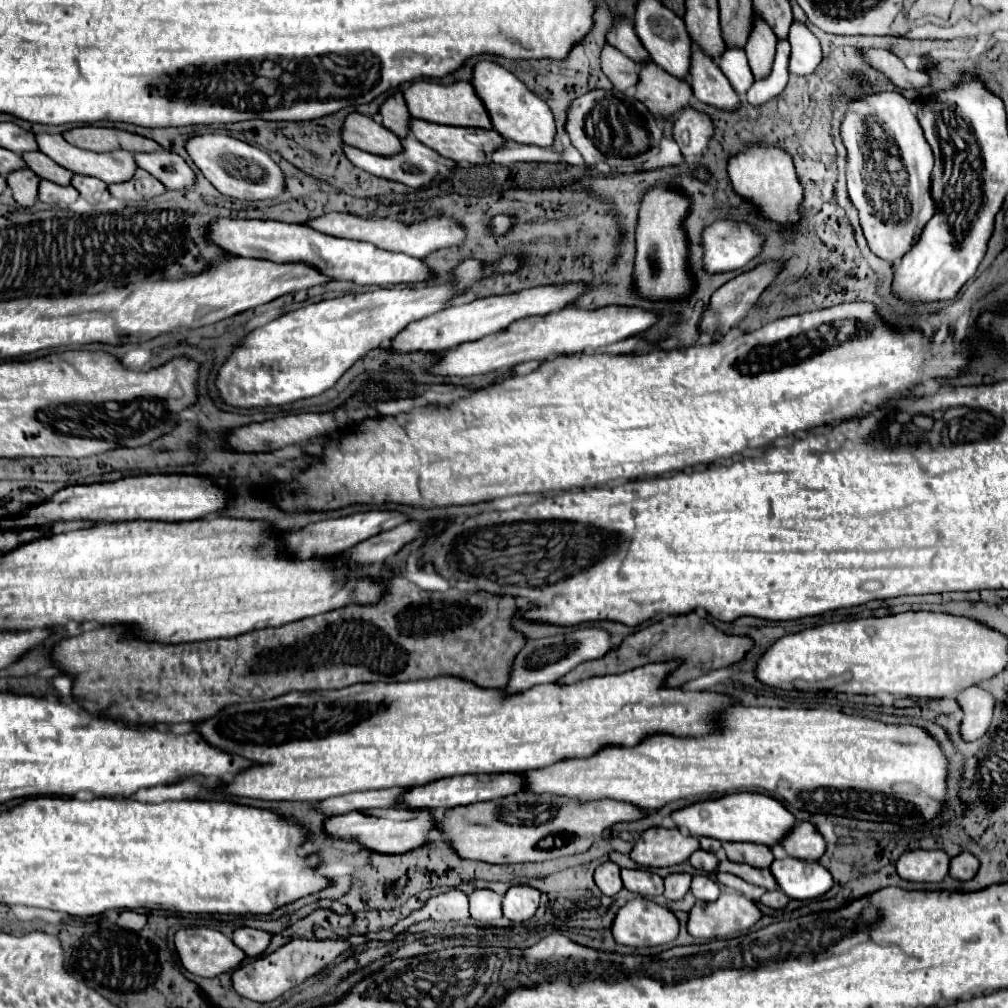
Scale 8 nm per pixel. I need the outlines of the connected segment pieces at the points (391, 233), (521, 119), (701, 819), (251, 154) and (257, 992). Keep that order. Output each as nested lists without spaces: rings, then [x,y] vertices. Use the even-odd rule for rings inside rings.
[[[325,213],[315,219],[307,219],[303,225],[313,227],[319,233],[331,235],[331,237],[343,237],[343,239],[355,239],[355,241],[367,241],[377,245],[379,249],[385,251],[399,251],[417,259],[423,259],[439,249],[449,249],[449,247],[459,247],[465,239],[465,229],[461,223],[455,219],[449,219],[445,215],[441,217],[427,217],[419,223],[401,223],[395,219],[369,219],[369,217],[359,217],[353,213]]]
[[[485,59],[475,63],[471,83],[475,85],[475,93],[479,93],[479,99],[485,101],[487,113],[491,113],[493,129],[503,139],[509,139],[521,145],[551,147],[555,137],[555,123],[553,123],[551,109],[543,99],[539,99],[533,91],[529,91],[523,81],[519,81],[513,73],[509,73],[499,63]]]
[[[731,793],[719,799],[699,801],[687,805],[679,811],[671,813],[671,819],[679,829],[689,831],[693,837],[711,837],[719,841],[749,841],[749,843],[763,843],[771,849],[779,845],[783,835],[787,835],[793,825],[795,817],[783,807],[781,801],[763,795],[763,793]]]
[[[205,133],[205,135],[195,135],[195,137],[189,137],[189,139],[185,141],[185,151],[187,151],[187,161],[189,161],[191,165],[195,165],[195,167],[199,169],[199,173],[201,173],[201,175],[203,175],[203,177],[205,177],[205,179],[207,179],[207,181],[209,181],[209,183],[211,183],[211,185],[213,185],[213,187],[215,187],[215,189],[217,189],[217,191],[221,193],[221,195],[227,195],[227,197],[235,197],[235,199],[247,199],[247,201],[261,201],[261,199],[269,199],[269,197],[277,197],[279,193],[283,193],[283,173],[281,173],[279,165],[277,165],[277,163],[275,163],[275,161],[273,161],[273,159],[271,159],[271,157],[269,157],[269,155],[267,155],[265,151],[261,151],[261,149],[257,149],[257,147],[249,145],[249,143],[243,143],[243,141],[239,141],[239,139],[233,139],[233,137],[229,137],[229,135],[223,135],[223,133]],[[269,163],[275,163],[275,167],[277,167],[277,169],[275,169],[275,171],[261,171],[261,169],[259,169],[259,167],[269,167]]]
[[[291,939],[289,943],[285,943],[283,947],[279,947],[273,953],[267,953],[259,959],[253,959],[249,963],[243,963],[241,967],[237,967],[231,973],[231,987],[245,999],[251,1001],[273,1001],[279,995],[283,995],[285,991],[289,991],[291,987],[295,987],[295,983],[303,983],[309,975],[319,973],[333,957],[337,957],[341,951],[349,949],[351,943],[345,939],[325,939],[325,941],[307,941],[307,939]]]

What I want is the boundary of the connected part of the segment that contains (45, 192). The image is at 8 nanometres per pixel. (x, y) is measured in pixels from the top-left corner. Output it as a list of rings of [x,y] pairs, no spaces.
[[[41,179],[41,183],[39,183],[37,199],[43,203],[65,203],[65,205],[69,205],[77,197],[79,197],[79,193],[71,185],[63,187],[63,185],[55,185],[51,181],[45,181],[45,179]]]

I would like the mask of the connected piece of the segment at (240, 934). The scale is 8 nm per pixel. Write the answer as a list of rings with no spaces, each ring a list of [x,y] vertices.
[[[241,927],[233,931],[233,943],[247,953],[247,957],[259,957],[265,947],[271,941],[271,935],[261,929],[251,929],[251,927]]]

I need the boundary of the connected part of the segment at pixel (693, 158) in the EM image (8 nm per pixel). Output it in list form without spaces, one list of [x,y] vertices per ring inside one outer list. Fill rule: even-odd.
[[[683,109],[673,125],[673,139],[681,147],[681,155],[687,165],[697,165],[699,157],[707,149],[707,141],[713,133],[711,119],[695,109]]]

